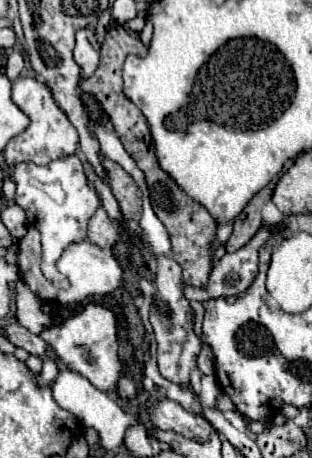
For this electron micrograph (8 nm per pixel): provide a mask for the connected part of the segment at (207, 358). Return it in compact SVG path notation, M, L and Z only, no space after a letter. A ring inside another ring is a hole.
M203 345L201 349L201 355L199 355L199 369L203 375L213 375L213 353L209 351L207 345Z

